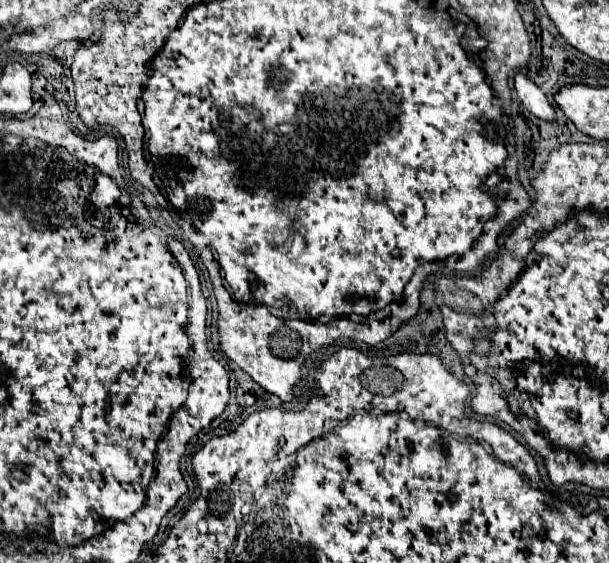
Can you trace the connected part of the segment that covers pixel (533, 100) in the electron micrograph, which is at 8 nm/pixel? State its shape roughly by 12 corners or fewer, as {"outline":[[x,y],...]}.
{"outline":[[518,73],[514,87],[522,105],[538,119],[556,119],[542,89]]}

